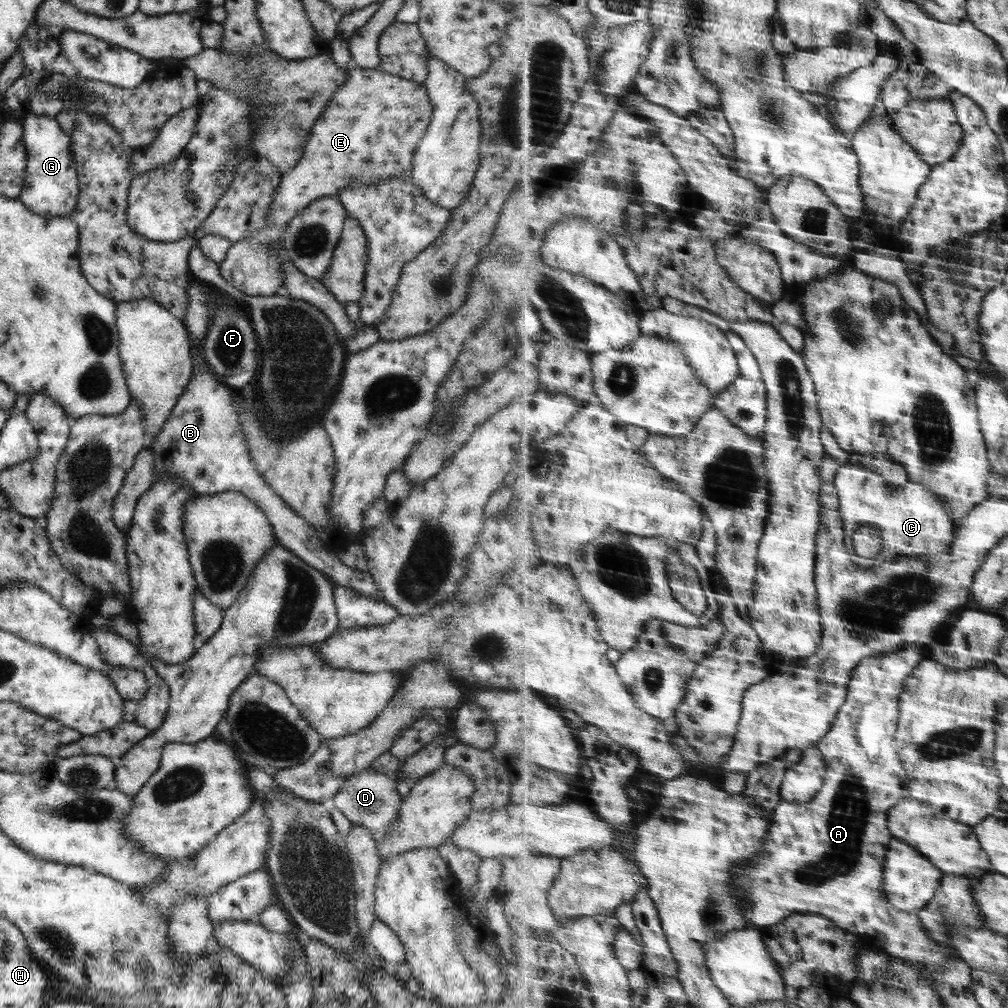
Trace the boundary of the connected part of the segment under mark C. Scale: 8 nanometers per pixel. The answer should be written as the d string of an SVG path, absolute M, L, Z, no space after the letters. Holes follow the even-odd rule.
M850 463L843 465L841 472L835 478L834 482L838 487L838 492L841 495L841 508L843 518L845 519L845 546L854 563L859 567L877 567L882 566L884 563L892 562L900 559L900 557L918 557L918 555L929 554L944 554L948 553L953 548L955 534L954 518L950 515L948 509L948 499L942 497L936 489L927 487L922 483L908 481L906 485L898 485L886 481L882 474L878 471L868 469L864 465L858 463ZM873 525L882 530L882 538L884 538L885 548L881 553L878 553L876 558L866 559L857 553L855 548L855 534L860 528L867 528Z

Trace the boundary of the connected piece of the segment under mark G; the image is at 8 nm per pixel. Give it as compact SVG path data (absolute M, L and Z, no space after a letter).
M30 112L22 119L22 141L26 145L28 160L19 201L34 214L69 216L76 206L79 194L71 136L60 128L55 118Z

